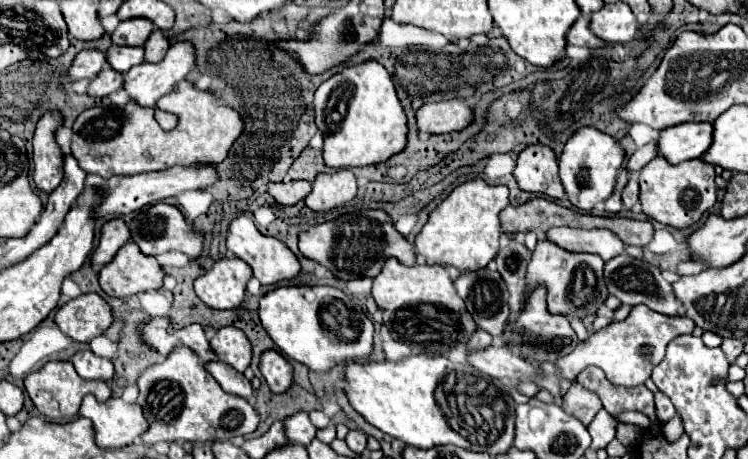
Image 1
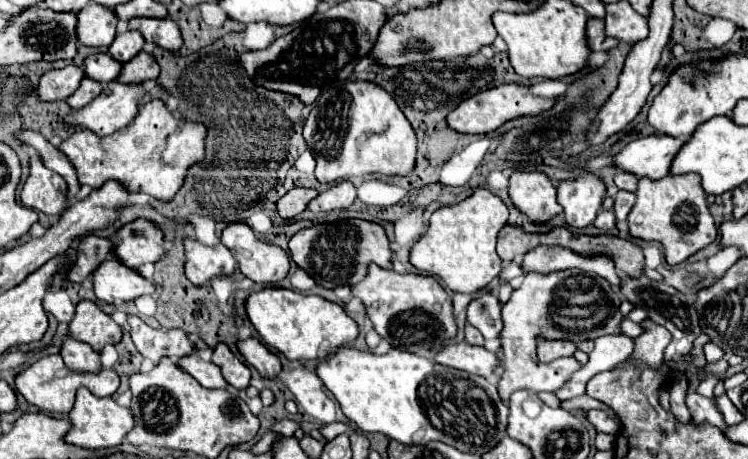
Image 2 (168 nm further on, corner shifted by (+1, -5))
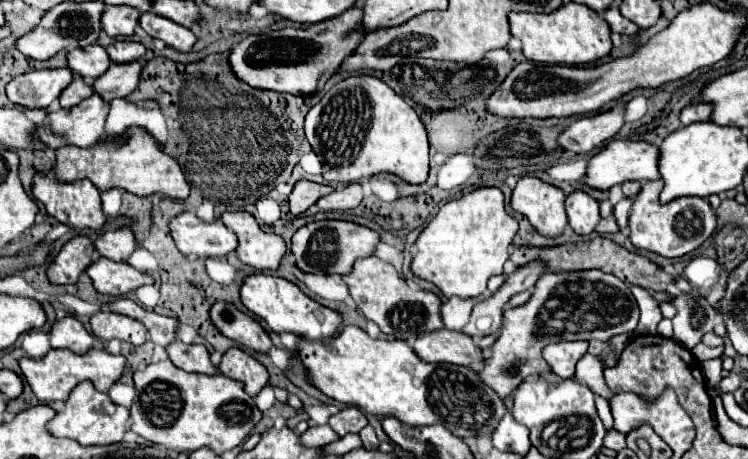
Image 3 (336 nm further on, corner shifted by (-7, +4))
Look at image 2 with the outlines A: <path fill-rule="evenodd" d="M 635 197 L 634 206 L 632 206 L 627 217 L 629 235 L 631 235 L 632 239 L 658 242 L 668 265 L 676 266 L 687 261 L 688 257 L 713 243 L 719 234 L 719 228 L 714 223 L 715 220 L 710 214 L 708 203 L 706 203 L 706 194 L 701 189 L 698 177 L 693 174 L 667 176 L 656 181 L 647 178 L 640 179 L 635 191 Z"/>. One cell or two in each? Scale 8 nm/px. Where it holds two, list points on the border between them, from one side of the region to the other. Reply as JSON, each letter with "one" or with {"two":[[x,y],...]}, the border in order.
{"A":"one"}

